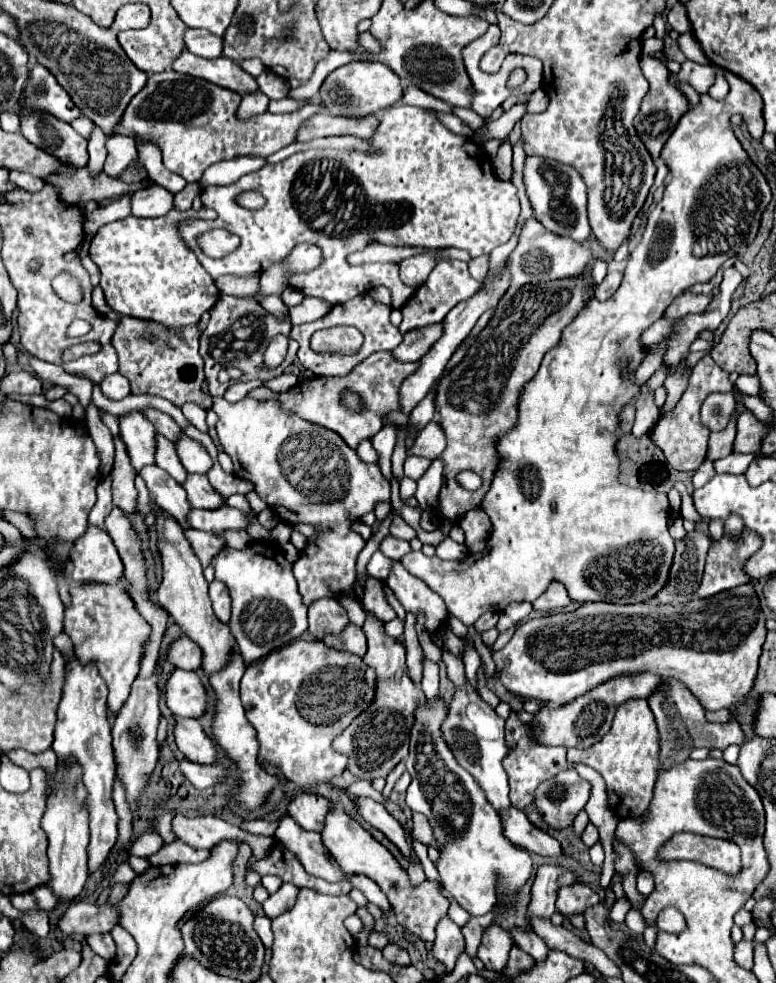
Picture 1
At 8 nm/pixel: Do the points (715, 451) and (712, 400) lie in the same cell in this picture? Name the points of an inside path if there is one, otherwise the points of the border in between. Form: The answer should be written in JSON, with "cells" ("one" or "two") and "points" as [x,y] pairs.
{"cells":"two","points":[[712,432],[721,432],[723,431],[723,429],[726,429],[726,426],[729,424],[731,415],[737,408]]}

